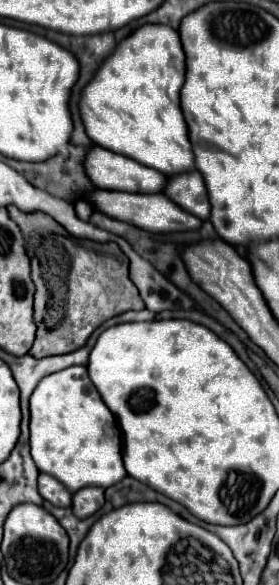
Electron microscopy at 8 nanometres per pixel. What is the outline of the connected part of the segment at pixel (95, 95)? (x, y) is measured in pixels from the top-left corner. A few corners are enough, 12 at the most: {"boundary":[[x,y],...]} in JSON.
{"boundary":[[169,25],[117,43],[81,91],[99,147],[195,169]]}

